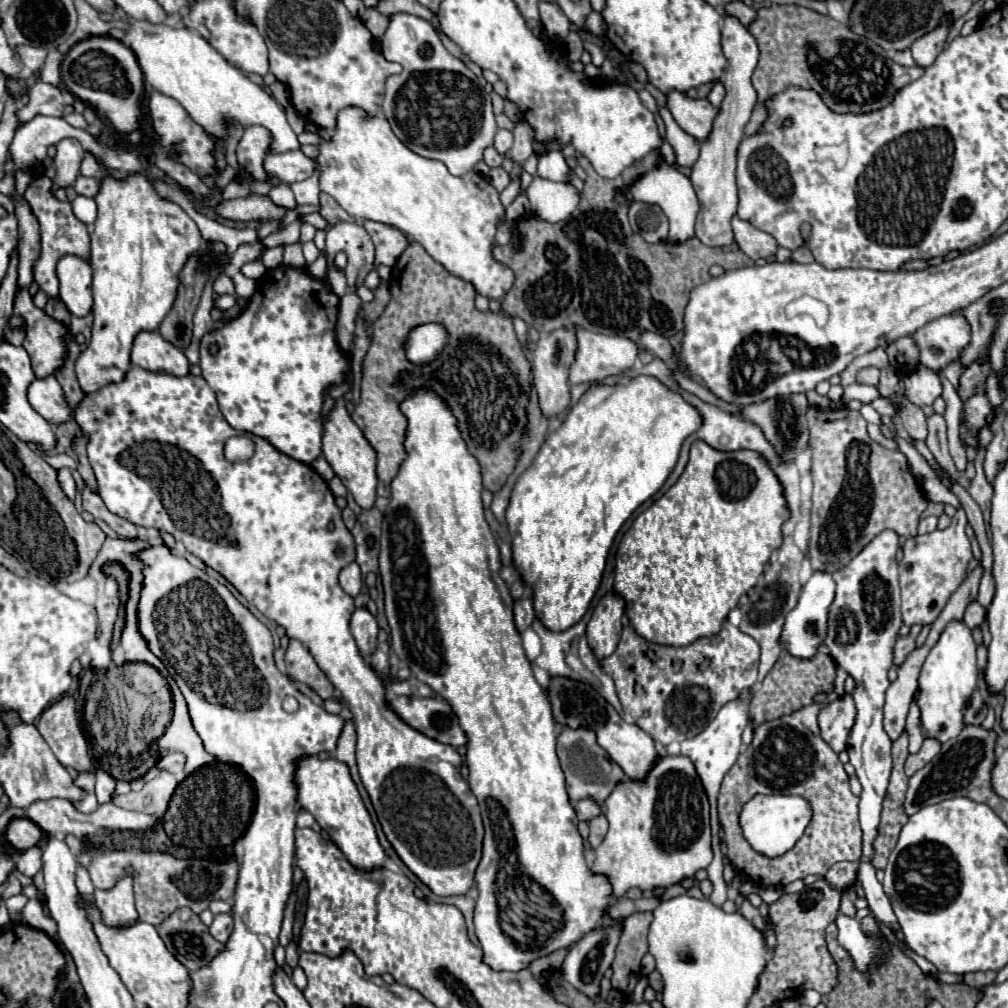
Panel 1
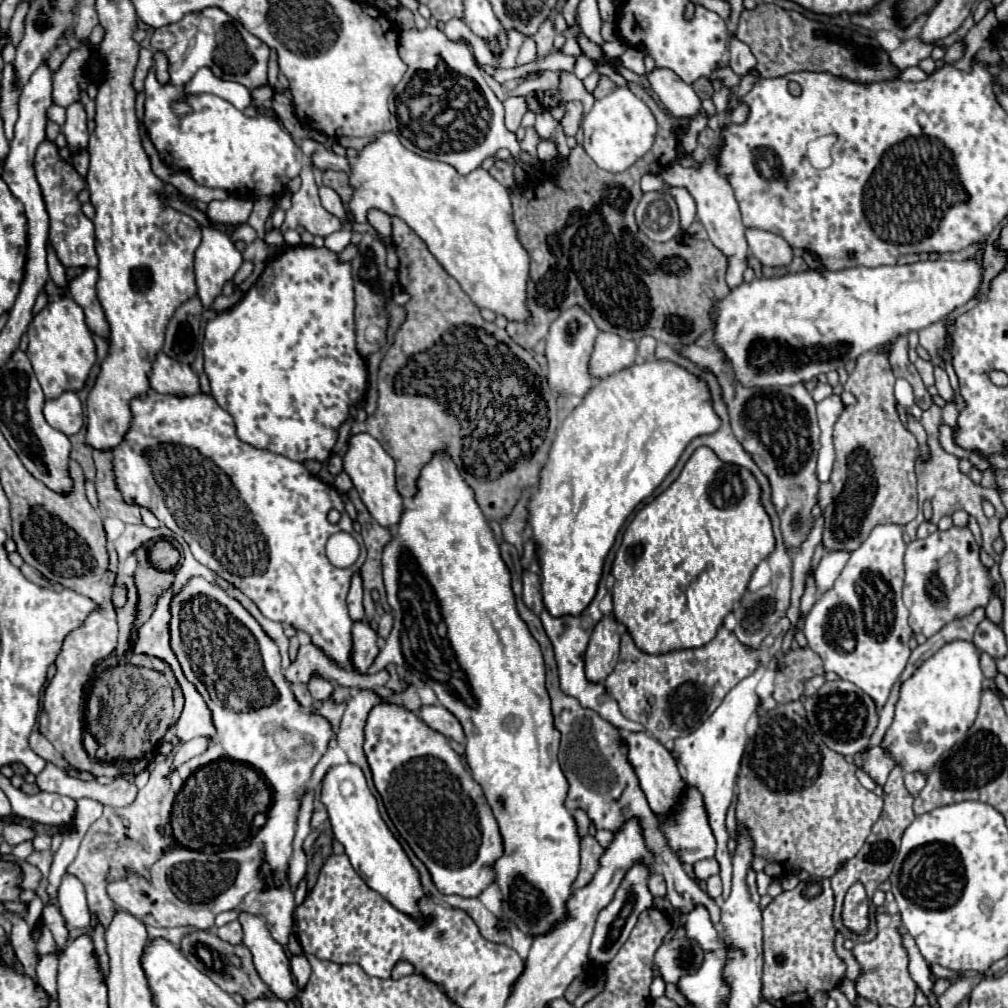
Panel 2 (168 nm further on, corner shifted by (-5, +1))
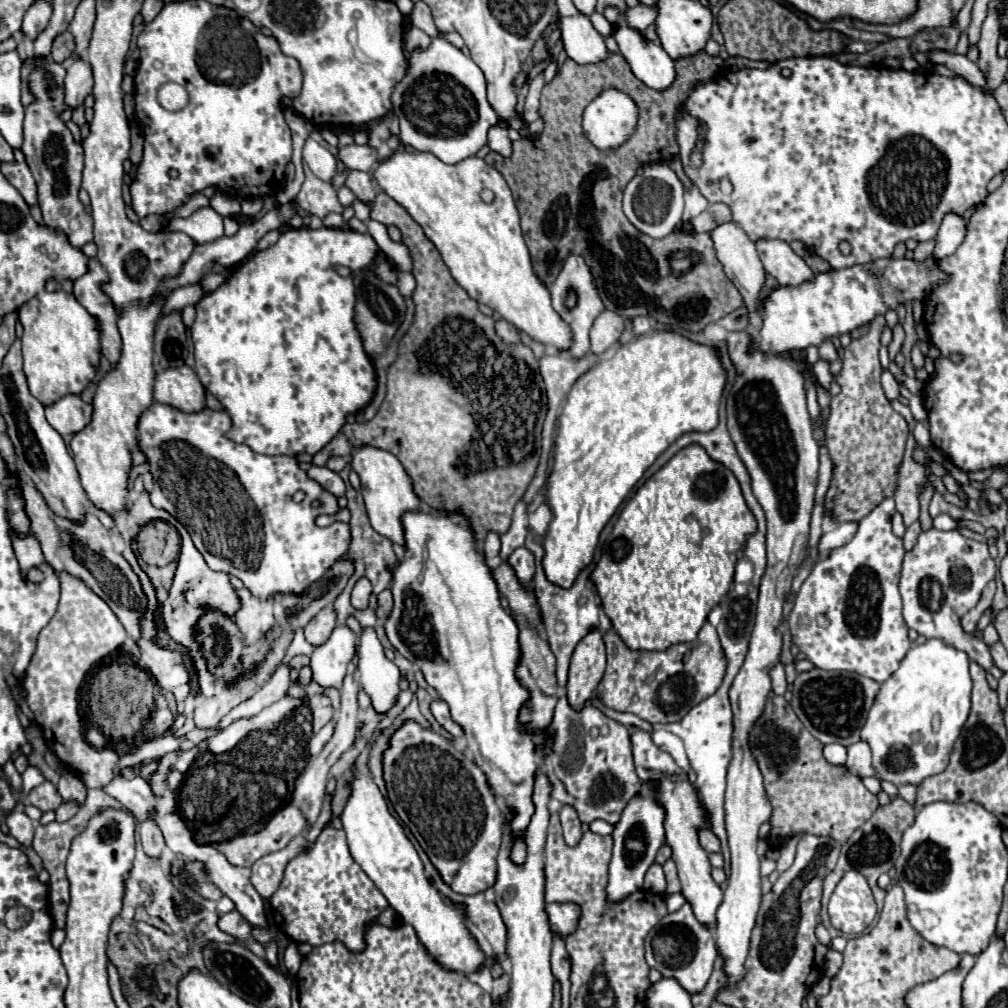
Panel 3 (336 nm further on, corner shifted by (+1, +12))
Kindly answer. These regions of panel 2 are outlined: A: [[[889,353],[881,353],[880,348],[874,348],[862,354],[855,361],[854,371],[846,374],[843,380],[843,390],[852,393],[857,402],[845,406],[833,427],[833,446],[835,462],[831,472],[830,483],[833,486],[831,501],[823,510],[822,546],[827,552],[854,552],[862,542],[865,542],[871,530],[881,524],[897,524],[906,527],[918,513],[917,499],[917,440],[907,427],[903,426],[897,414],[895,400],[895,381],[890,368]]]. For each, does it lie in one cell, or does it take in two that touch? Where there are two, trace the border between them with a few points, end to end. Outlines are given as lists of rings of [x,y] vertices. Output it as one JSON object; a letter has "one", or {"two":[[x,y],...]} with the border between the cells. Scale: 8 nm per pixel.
{"A":"one"}

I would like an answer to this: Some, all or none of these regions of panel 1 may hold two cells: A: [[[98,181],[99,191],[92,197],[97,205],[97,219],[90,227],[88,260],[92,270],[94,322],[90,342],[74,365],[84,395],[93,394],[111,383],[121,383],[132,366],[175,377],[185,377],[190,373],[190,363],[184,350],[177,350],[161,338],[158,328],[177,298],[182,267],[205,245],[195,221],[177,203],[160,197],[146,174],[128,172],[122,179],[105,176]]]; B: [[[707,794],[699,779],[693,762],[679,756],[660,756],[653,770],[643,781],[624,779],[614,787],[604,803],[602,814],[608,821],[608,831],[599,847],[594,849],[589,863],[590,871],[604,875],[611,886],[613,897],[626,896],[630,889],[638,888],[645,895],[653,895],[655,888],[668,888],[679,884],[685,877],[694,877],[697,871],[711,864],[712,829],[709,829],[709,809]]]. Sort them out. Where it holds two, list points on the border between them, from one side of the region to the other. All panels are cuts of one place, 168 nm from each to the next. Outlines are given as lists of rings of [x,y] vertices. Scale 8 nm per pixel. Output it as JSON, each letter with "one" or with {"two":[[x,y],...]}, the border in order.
{"A":{"two":[[157,331],[143,330],[134,339],[129,355],[132,365]]},"B":"one"}

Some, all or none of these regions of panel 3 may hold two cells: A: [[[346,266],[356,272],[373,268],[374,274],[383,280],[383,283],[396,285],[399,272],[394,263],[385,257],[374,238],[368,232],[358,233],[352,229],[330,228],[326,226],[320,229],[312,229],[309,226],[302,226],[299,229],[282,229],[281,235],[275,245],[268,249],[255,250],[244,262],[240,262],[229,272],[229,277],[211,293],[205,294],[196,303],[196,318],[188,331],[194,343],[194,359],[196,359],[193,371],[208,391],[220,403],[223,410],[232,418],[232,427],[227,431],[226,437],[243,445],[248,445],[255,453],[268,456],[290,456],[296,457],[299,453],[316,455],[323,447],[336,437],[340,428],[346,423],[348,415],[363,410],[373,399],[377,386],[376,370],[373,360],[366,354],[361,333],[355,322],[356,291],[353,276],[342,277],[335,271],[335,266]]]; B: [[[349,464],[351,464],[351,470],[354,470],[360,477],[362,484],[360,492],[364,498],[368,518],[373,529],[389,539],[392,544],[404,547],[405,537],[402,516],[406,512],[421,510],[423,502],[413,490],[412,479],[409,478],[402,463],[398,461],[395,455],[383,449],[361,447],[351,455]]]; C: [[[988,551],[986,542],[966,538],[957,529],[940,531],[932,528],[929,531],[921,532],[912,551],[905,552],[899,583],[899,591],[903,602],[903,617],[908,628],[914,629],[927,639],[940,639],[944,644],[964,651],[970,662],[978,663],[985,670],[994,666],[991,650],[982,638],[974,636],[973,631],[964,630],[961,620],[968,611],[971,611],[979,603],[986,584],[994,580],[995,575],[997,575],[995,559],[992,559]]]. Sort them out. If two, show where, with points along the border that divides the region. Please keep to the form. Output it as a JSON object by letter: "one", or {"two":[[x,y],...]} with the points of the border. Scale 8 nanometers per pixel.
{"A":"one","B":"one","C":"one"}

